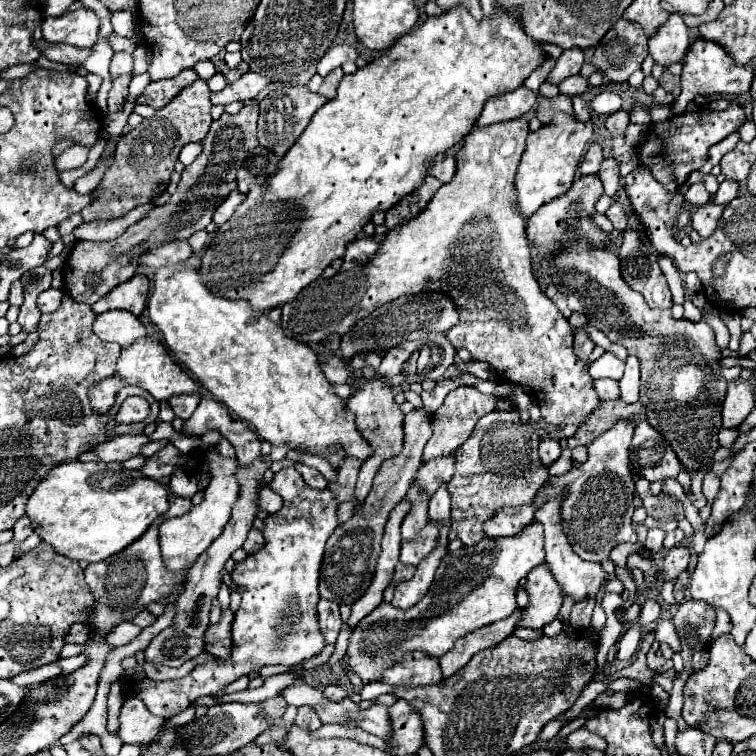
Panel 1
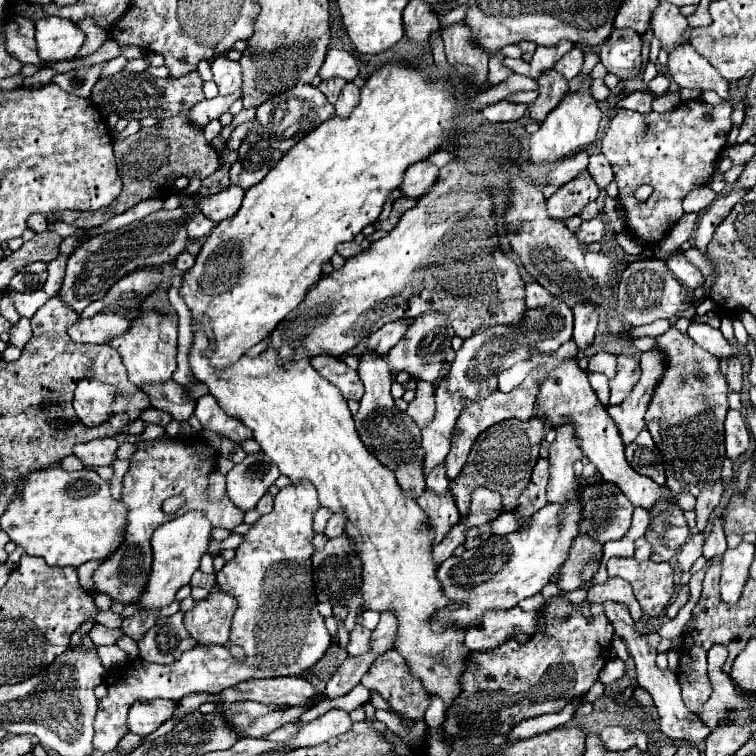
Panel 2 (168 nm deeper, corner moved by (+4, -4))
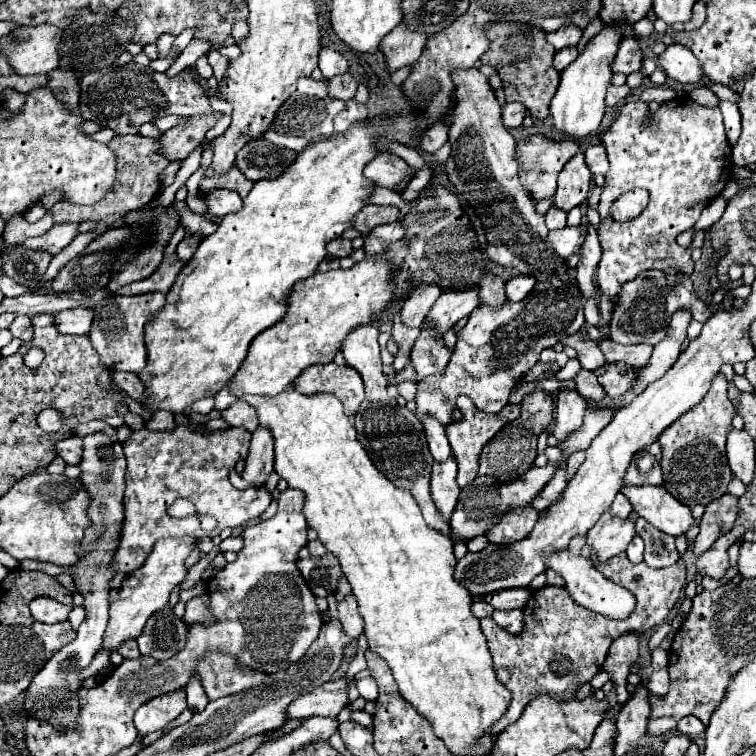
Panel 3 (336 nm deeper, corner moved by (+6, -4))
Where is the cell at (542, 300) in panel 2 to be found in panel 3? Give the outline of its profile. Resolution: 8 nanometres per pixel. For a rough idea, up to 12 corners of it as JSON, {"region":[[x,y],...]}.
{"region":[[516,276],[506,282],[508,300],[524,300],[536,280]]}

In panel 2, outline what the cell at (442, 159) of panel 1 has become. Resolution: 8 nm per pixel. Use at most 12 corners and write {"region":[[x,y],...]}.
{"region":[[426,160],[404,172],[400,190],[420,198],[432,188],[438,168]]}

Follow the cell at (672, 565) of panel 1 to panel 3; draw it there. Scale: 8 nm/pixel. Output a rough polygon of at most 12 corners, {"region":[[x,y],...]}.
{"region":[[724,494],[700,520],[694,558],[734,526],[738,500]]}

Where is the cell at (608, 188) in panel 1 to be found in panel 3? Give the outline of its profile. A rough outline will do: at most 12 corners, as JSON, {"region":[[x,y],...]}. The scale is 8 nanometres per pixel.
{"region":[[602,144],[588,146],[584,156],[592,174],[608,172]]}

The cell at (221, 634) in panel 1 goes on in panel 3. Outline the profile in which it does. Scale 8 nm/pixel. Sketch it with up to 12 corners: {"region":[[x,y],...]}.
{"region":[[210,596],[186,602],[182,620],[192,624],[216,624],[208,602]]}

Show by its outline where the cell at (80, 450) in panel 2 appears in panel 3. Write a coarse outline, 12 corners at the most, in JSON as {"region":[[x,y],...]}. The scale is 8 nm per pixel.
{"region":[[72,436],[56,444],[66,464],[80,464],[82,440]]}

